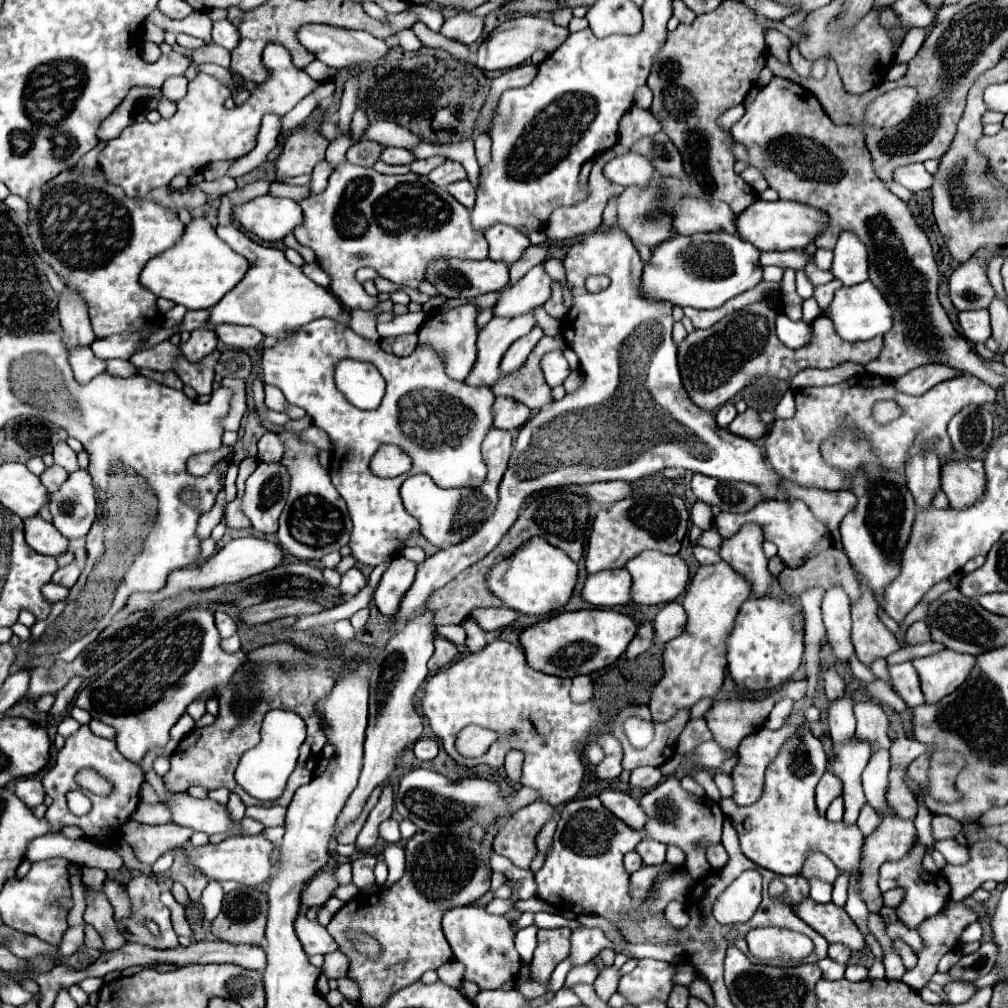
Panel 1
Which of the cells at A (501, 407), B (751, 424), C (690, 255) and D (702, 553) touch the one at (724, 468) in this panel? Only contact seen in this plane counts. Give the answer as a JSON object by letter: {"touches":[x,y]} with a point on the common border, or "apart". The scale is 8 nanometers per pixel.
{"A":{"touches":[522,426]},"B":{"touches":[740,436]},"C":{"touches":[648,296]},"D":"apart"}

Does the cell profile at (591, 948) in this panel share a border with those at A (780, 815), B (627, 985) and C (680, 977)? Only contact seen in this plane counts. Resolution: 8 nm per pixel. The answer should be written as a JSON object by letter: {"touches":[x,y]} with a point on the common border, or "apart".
{"A":"apart","B":"apart","C":"apart"}

